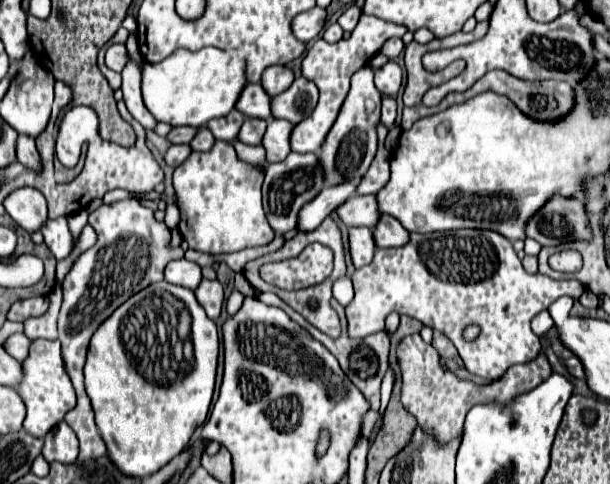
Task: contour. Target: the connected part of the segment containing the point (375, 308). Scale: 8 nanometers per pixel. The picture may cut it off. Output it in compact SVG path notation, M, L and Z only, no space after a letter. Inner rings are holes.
M459 229L451 233L411 233L411 241L397 249L379 249L371 261L371 265L357 269L353 273L355 297L345 307L349 321L351 337L367 337L371 333L385 329L385 317L389 313L399 313L421 321L423 325L445 333L453 345L457 347L465 369L481 379L493 381L499 379L511 365L527 363L537 357L541 343L539 337L531 331L529 321L533 315L547 309L553 301L563 295L579 299L583 295L583 285L579 281L555 281L541 273L527 273L521 265L521 259L513 251L513 245L499 237L499 233L479 231L479 229ZM469 325L477 325L481 331L477 339L465 341L463 331Z

